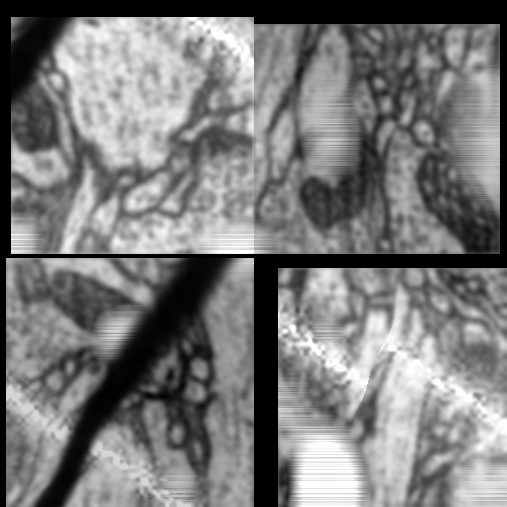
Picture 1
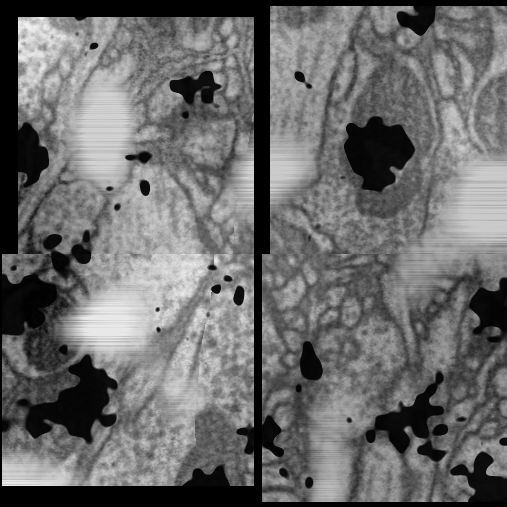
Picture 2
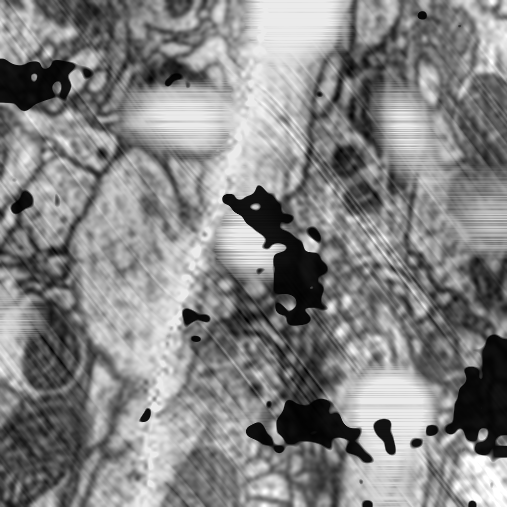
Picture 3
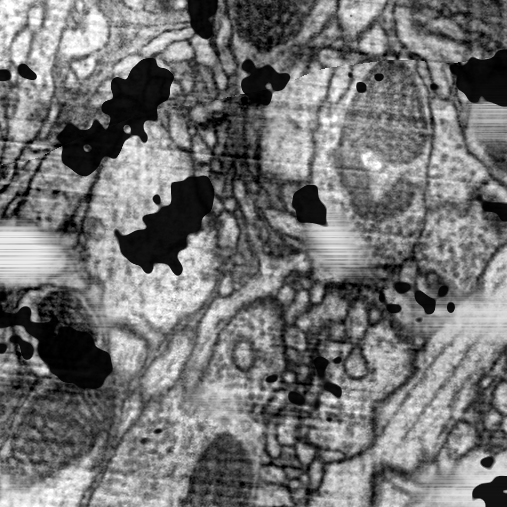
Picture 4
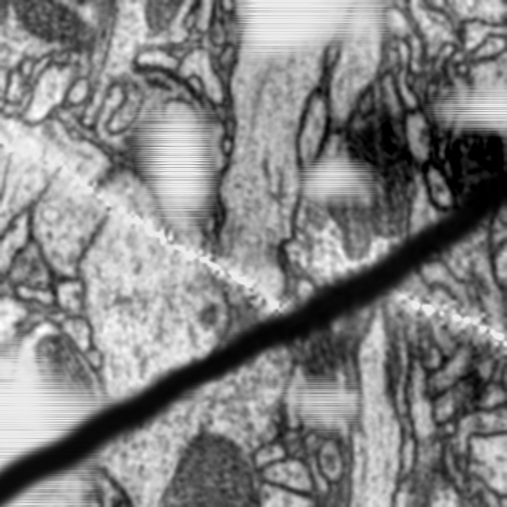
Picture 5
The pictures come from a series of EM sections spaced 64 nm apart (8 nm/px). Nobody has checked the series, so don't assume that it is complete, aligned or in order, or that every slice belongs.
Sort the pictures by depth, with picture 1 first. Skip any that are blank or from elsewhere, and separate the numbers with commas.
1, 5, 3, 2, 4

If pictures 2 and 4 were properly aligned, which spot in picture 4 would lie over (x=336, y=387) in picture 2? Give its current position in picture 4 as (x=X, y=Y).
(x=341, y=406)

